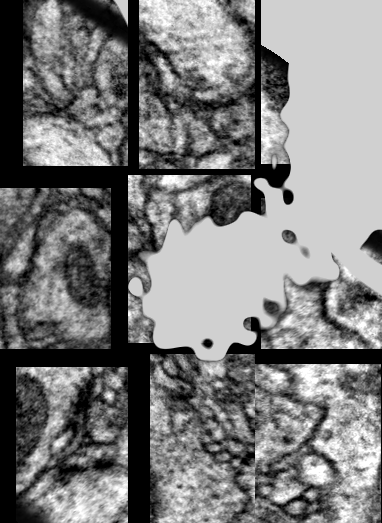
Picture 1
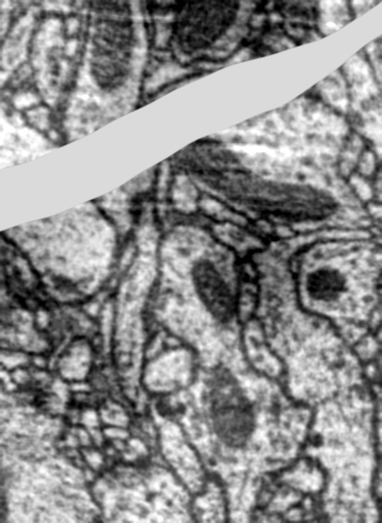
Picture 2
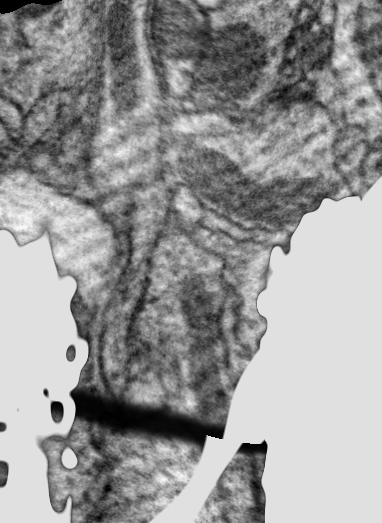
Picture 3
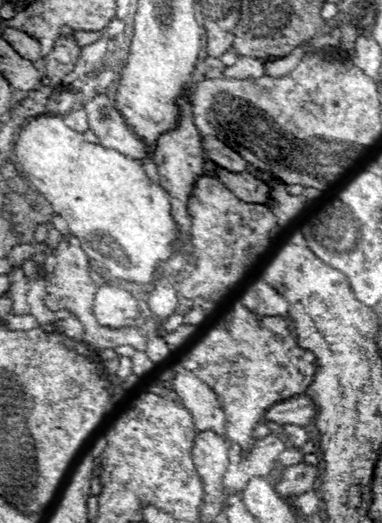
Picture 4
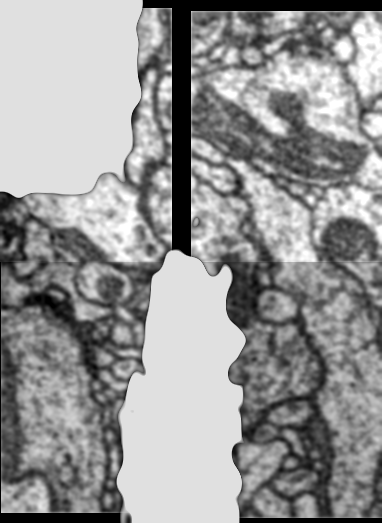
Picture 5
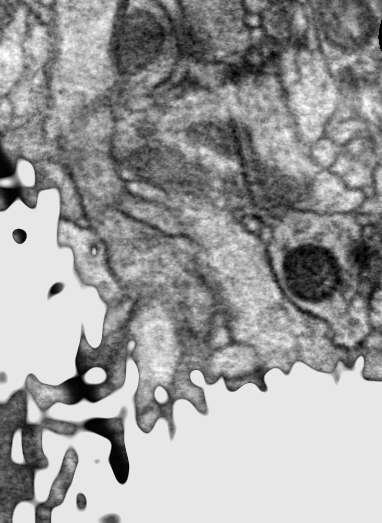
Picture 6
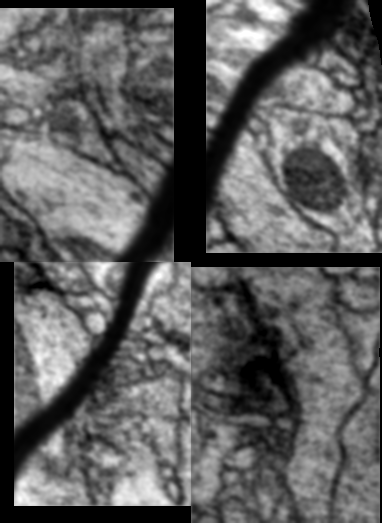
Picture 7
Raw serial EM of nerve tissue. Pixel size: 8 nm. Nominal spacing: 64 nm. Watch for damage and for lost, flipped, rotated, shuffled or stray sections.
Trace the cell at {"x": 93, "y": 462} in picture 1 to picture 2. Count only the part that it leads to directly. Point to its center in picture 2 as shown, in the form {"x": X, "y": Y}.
{"x": 277, "y": 43}

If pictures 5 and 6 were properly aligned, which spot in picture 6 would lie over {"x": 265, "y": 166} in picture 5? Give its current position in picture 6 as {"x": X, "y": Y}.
{"x": 215, "y": 204}

